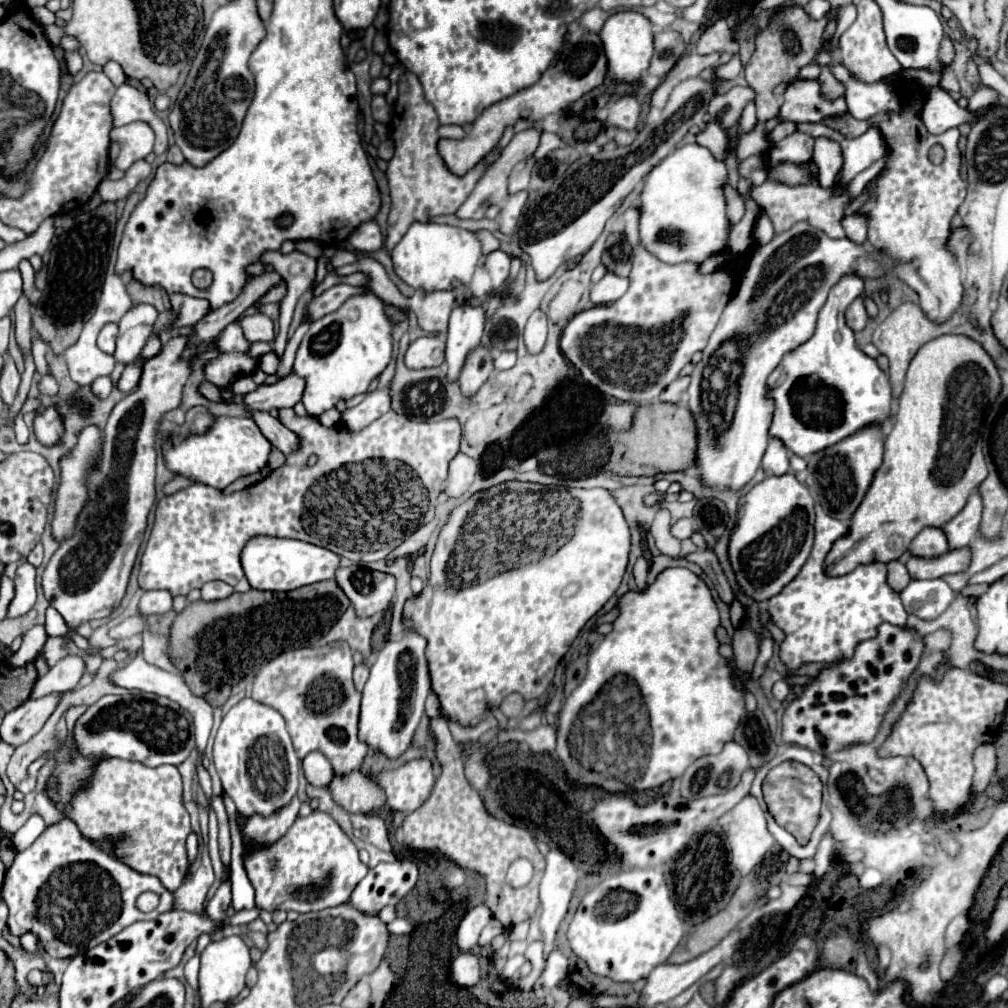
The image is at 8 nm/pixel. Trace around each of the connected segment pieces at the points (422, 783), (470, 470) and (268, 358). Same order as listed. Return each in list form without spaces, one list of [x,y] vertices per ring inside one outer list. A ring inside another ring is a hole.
[[[413,760],[371,780],[383,786],[389,808],[409,814],[429,798],[435,784],[435,774],[429,760]]]
[[[459,452],[449,464],[449,478],[447,478],[445,494],[451,498],[457,498],[463,492],[467,492],[467,488],[471,486],[475,478],[475,472],[477,472],[477,462],[469,458],[467,454]]]
[[[267,352],[267,354],[261,356],[261,360],[259,360],[259,368],[261,368],[265,374],[275,374],[277,368],[279,368],[279,362],[281,362],[281,358],[279,358],[275,352]]]

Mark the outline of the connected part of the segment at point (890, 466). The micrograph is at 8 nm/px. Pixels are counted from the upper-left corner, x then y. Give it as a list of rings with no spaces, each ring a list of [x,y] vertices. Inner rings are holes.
[[[939,336],[913,356],[895,426],[885,438],[883,464],[875,472],[865,500],[853,512],[849,532],[833,544],[825,558],[829,576],[845,576],[857,564],[897,560],[921,528],[929,524],[941,528],[963,510],[971,492],[987,478],[981,452],[981,420],[991,404],[991,394],[995,402],[999,390],[1001,382],[993,360],[967,336]],[[897,536],[901,544],[893,544]]]

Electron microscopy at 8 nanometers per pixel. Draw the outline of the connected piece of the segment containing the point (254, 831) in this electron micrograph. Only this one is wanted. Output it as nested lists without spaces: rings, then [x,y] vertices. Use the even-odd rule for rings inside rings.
[[[293,798],[289,806],[281,808],[269,818],[263,818],[259,814],[251,816],[243,828],[245,840],[249,840],[249,844],[275,844],[295,822],[299,806],[301,806],[299,798]]]

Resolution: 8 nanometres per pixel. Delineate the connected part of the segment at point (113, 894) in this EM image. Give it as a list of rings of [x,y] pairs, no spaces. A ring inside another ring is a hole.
[[[67,818],[47,826],[27,850],[15,854],[11,866],[5,870],[1,900],[9,908],[9,932],[13,936],[33,932],[43,950],[53,958],[79,956],[137,920],[153,920],[173,910],[173,894],[155,876],[139,874],[121,864],[85,840]],[[147,890],[161,896],[159,906],[149,914],[141,912],[135,904],[137,896]]]

